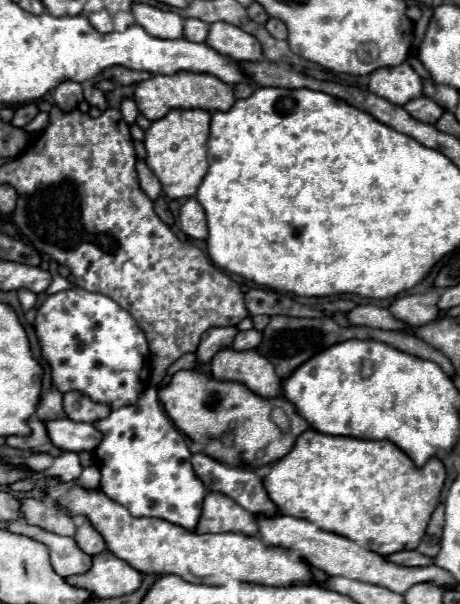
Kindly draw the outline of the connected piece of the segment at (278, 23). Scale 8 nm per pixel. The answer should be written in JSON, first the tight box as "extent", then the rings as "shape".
{"extent":[266,18,286,40],"shape":[[[268,18],[266,30],[268,30],[274,38],[278,38],[278,40],[286,40],[286,26],[284,26],[282,20],[278,20],[278,18]]]}

